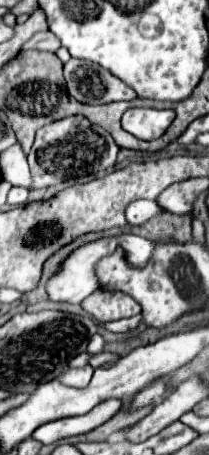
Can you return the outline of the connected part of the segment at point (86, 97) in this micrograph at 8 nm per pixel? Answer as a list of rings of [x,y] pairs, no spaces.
[[[70,59],[64,65],[64,77],[68,93],[80,103],[102,105],[112,101],[130,101],[136,95],[124,81],[90,61]]]

